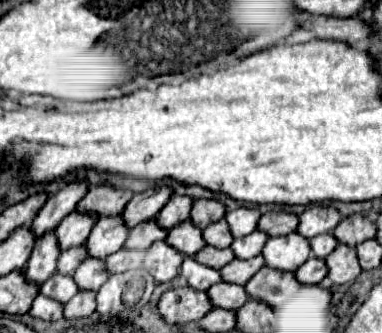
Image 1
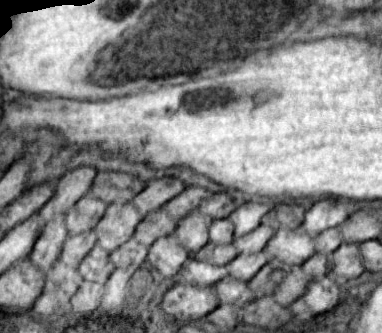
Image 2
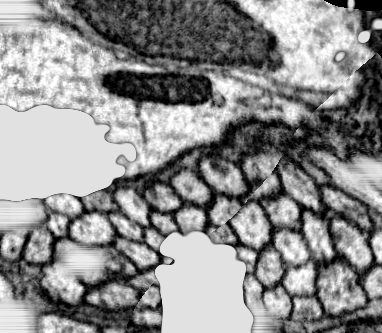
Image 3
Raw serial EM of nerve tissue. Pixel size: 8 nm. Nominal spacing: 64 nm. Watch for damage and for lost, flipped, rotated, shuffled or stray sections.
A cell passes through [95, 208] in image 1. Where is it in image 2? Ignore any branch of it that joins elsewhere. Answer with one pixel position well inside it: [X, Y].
[109, 186]

